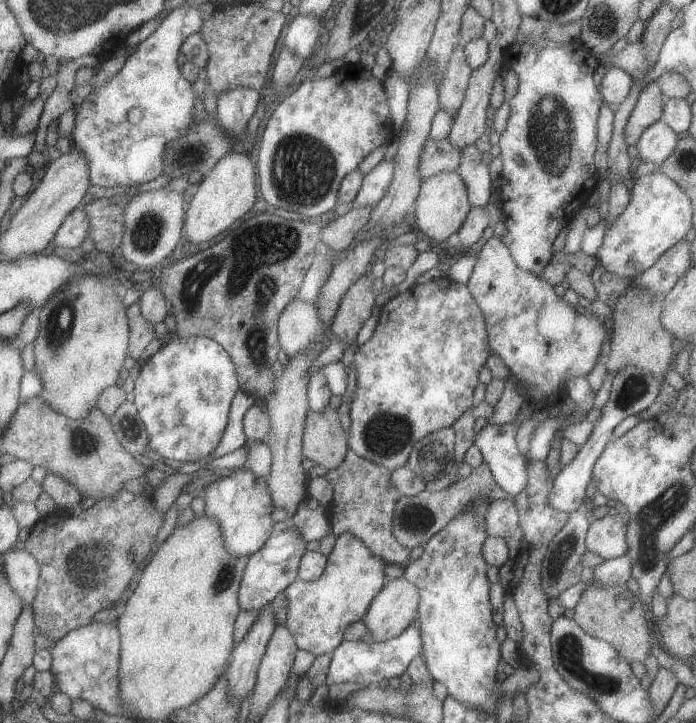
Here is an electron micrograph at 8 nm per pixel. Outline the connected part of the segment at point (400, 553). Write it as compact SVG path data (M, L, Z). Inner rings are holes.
M348 448L347 456L342 464L324 475L334 486L334 496L327 511L336 537L342 532L352 532L356 538L360 538L370 548L370 552L376 558L386 563L405 567L410 562L411 550L404 548L393 533L394 509L401 495L394 488L390 474L392 471L388 468L370 462Z

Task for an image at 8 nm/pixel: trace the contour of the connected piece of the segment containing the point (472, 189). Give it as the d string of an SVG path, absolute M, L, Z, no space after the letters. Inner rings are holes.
M474 145L466 146L461 151L462 160L456 172L461 174L466 184L469 203L474 206L486 206L492 194L492 181L488 165L482 162L482 153Z

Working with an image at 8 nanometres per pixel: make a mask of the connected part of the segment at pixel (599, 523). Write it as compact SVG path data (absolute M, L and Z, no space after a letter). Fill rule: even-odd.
M621 514L606 515L590 523L585 545L588 551L604 559L615 559L628 552L628 524Z

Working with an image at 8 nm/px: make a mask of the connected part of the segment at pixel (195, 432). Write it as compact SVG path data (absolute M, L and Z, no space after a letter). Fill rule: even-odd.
M177 337L159 348L141 366L135 380L134 396L142 422L146 425L149 446L165 458L178 462L203 461L220 442L221 435L228 424L229 412L235 394L240 390L236 368L230 355L218 342L210 337Z

